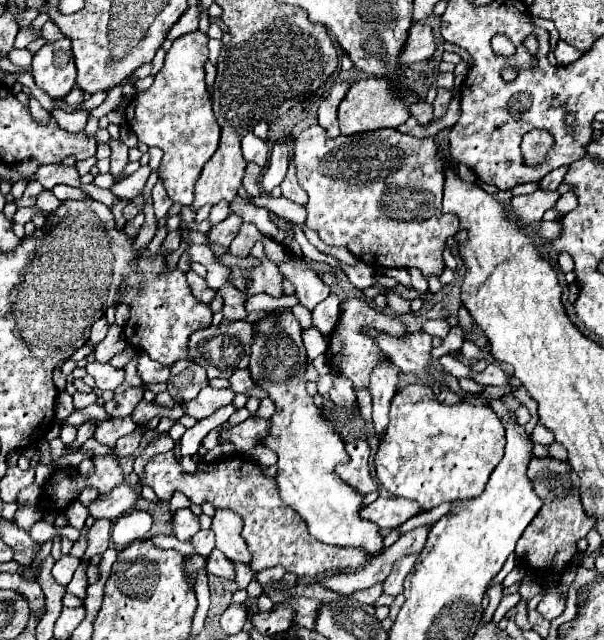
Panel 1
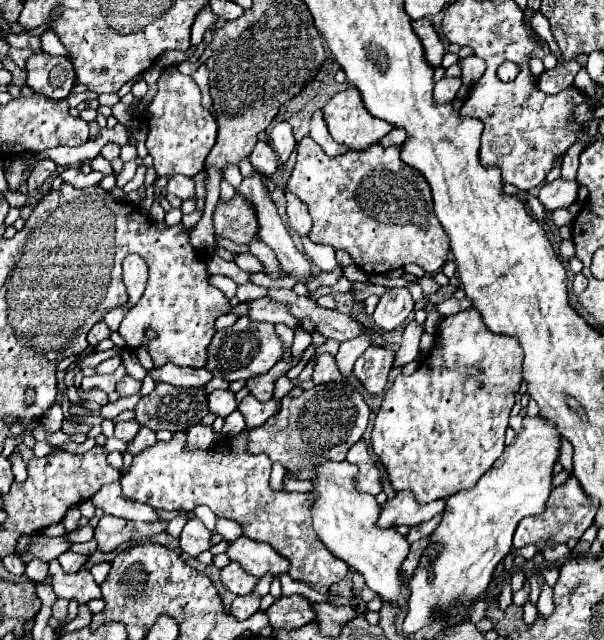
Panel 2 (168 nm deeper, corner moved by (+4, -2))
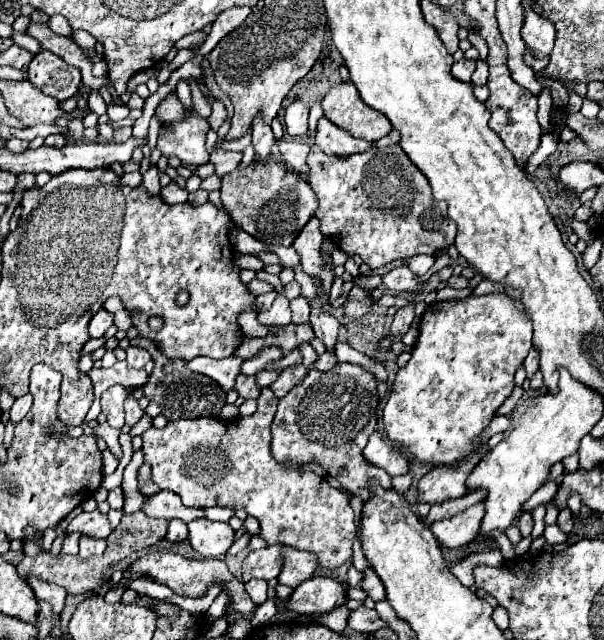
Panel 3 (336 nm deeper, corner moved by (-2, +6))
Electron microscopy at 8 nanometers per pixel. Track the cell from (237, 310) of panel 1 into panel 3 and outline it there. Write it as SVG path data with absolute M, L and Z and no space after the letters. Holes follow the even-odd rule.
M304 296L290 300L290 308L292 308L292 322L294 322L294 324L304 324L304 322L308 322L310 306L308 306L308 300L306 300Z

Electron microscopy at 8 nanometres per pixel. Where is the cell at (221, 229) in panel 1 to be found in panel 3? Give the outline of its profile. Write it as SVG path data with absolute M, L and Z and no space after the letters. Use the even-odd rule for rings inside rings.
M274 158L266 160L266 164L256 164L254 160L244 170L232 170L222 178L220 194L234 226L242 228L264 244L290 246L294 242L294 236L298 236L318 206L310 184Z

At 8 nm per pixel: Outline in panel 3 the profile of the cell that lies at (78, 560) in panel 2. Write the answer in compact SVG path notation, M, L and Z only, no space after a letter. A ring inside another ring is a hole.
M88 536L80 538L80 558L90 558L90 556L100 556L106 550L106 540L94 540Z

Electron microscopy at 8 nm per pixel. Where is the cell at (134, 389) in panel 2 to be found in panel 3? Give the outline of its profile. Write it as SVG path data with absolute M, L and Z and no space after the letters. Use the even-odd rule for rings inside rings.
M130 346L130 348L126 350L126 354L128 354L126 362L128 362L128 366L130 366L130 368L136 368L136 370L140 370L140 368L144 368L144 366L150 362L150 354L148 354L144 348Z

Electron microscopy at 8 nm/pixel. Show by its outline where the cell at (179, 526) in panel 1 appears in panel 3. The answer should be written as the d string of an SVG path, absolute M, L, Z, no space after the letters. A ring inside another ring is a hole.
M192 520L188 522L188 540L192 548L204 558L220 558L234 542L234 530L226 522Z

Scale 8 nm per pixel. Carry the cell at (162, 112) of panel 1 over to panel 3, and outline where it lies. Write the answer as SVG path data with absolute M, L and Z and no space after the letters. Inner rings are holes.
M186 110L182 120L172 120L160 126L158 150L166 158L180 158L186 164L202 166L208 162L208 150L204 146L210 122L192 110Z

